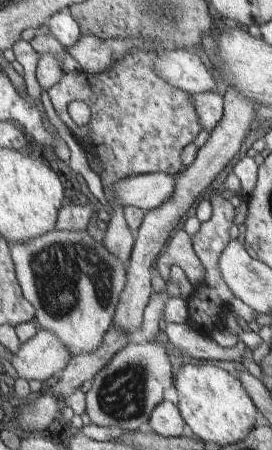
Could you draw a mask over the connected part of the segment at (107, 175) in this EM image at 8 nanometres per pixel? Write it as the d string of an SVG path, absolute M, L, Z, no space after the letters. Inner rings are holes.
M134 48L125 56L118 58L107 70L97 74L85 72L83 69L79 71L79 74L70 72L65 74L58 85L48 91L49 99L61 121L72 131L80 146L86 147L85 151L88 151L101 162L103 168L99 177L102 181L104 194L113 211L104 237L105 246L113 254L116 254L127 267L136 239L132 237L133 229L125 218L125 207L113 200L115 197L113 188L120 180L140 174L158 172L180 175L186 167L184 161L182 161L184 147L188 143L196 141L196 137L204 128L193 100L194 95L172 85L168 80L157 74L155 63L160 52L158 49L139 50ZM72 102L84 102L89 105L92 117L87 126L81 127L73 120L69 110L69 105Z

